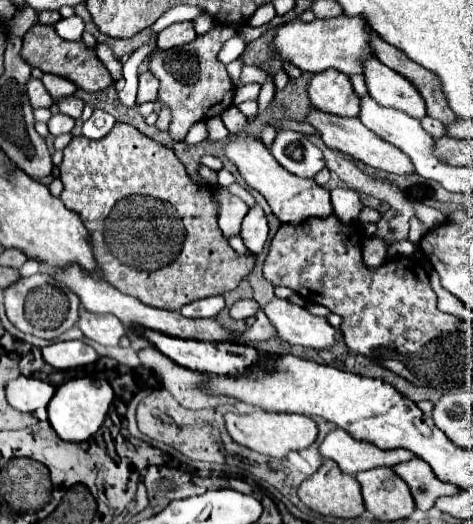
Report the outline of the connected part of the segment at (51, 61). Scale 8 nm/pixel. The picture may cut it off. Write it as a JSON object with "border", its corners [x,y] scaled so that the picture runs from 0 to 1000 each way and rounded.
{"border":[[[70,48],[70,55],[61,55],[61,63],[53,63],[49,71],[49,94],[44,94],[44,109],[66,124],[87,132],[91,139],[112,139],[125,147],[146,151],[150,158],[159,158],[167,170],[184,174],[184,177],[201,177],[201,174],[218,174],[226,170],[239,151],[226,135],[226,128],[205,113],[201,94],[184,90],[175,78],[137,78],[129,71],[121,71],[121,63],[112,59],[108,48]]]}

